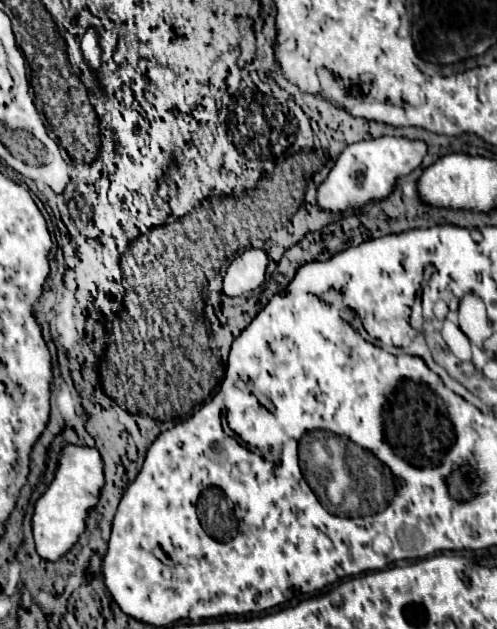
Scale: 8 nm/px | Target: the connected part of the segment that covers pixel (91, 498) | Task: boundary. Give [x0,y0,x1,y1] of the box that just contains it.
[32,446,104,562]

